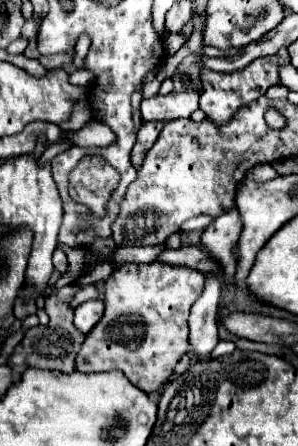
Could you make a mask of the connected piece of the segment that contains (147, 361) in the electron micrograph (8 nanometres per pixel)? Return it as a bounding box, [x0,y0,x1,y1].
[76,264,206,394]

